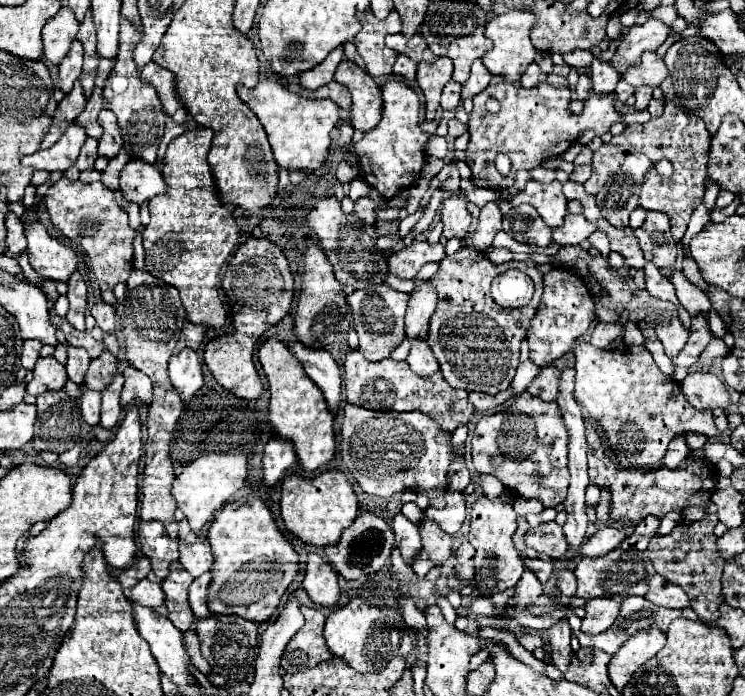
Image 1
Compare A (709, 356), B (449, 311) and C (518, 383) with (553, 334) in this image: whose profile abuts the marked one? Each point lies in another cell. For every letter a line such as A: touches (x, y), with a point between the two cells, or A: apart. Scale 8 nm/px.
A: apart
B: touches (536, 307)
C: touches (533, 362)

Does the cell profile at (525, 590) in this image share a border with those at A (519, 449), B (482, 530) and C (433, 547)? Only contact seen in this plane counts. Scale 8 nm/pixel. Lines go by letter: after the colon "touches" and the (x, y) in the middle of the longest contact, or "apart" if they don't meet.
A: apart
B: touches (520, 577)
C: apart

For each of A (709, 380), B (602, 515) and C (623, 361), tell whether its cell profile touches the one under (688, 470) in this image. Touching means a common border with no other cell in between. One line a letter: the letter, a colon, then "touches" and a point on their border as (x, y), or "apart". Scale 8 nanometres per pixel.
A: apart
B: touches (609, 502)
C: touches (612, 449)

